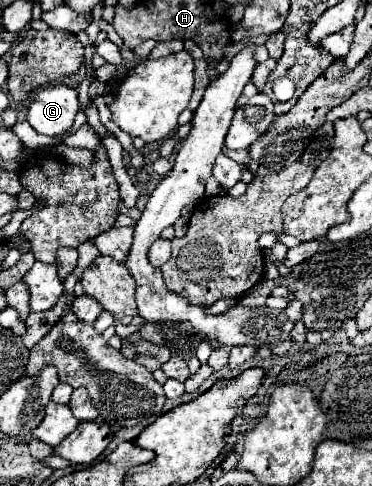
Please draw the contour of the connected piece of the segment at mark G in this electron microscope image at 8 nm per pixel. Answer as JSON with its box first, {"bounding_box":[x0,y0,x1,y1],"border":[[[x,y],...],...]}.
{"bounding_box":[27,83,77,135],"border":[[[53,83],[39,89],[27,107],[27,121],[37,133],[59,135],[69,131],[77,115],[77,91],[73,87]]]}

